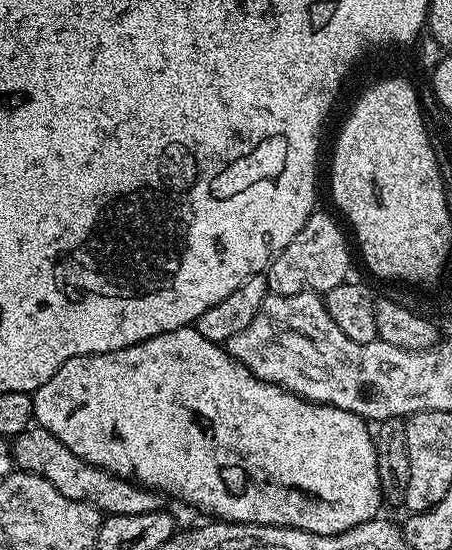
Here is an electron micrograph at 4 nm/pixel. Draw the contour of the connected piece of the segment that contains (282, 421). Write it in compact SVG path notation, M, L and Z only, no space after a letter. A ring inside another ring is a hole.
M195 325L183 326L177 330L166 332L162 336L154 336L145 342L134 344L130 348L122 348L118 352L106 352L105 354L87 354L86 356L74 356L74 360L66 360L66 364L62 364L58 368L58 372L54 372L54 376L50 376L50 380L46 380L46 384L42 384L42 388L38 388L32 394L32 417L35 425L41 426L44 430L48 430L58 440L62 440L62 444L66 444L66 448L70 448L70 452L74 452L74 456L82 456L82 460L86 460L90 464L94 464L103 470L109 470L111 474L117 474L119 478L135 479L142 486L157 491L169 499L177 498L180 502L185 502L188 506L193 506L196 510L208 514L213 519L221 522L241 522L242 524L258 524L259 526L293 526L299 530L306 532L314 532L315 534L341 534L356 525L366 524L381 513L382 499L380 496L380 481L378 480L378 460L376 459L376 440L373 431L370 429L369 423L363 418L359 418L354 412L343 410L342 408L334 408L327 406L321 402L307 402L305 398L300 398L292 391L284 389L283 386L275 386L273 382L262 380L258 376L254 376L248 371L241 362L231 358L227 349L221 343L206 340L206 336L202 336L202 332L198 332Z

